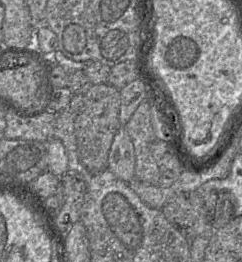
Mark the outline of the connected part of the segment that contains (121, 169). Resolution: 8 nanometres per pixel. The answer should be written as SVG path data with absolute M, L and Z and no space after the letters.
M124 127L116 133L108 155L108 169L129 183L135 177L136 156L133 142Z

